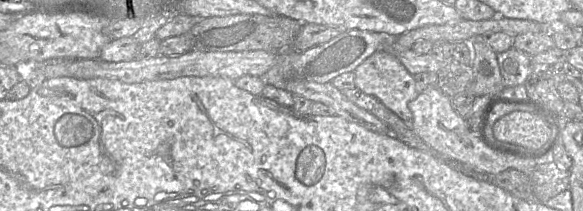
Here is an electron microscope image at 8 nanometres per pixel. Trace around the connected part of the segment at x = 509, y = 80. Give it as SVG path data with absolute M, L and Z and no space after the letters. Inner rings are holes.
M514 46L507 51L497 53L497 60L505 87L524 85L534 72L532 58Z

